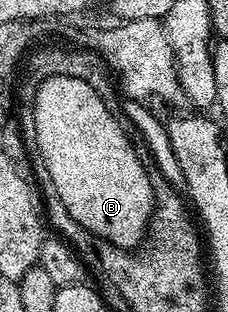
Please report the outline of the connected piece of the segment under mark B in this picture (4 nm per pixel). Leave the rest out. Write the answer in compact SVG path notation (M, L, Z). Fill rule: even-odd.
M52 76L49 80L41 82L36 87L36 90L34 127L37 131L37 142L42 150L42 162L46 162L48 177L50 178L50 182L54 182L54 190L58 190L58 198L62 202L62 206L66 206L70 218L74 218L74 222L79 224L85 233L93 232L97 236L95 238L97 241L110 244L117 250L139 249L145 243L148 226L152 223L154 197L152 195L152 183L148 177L148 171L142 166L142 162L138 158L138 154L134 150L130 138L124 133L122 126L114 118L114 114L110 114L110 110L106 110L106 102L102 102L102 98L94 90L94 86L90 86L85 80L75 80L70 76Z

